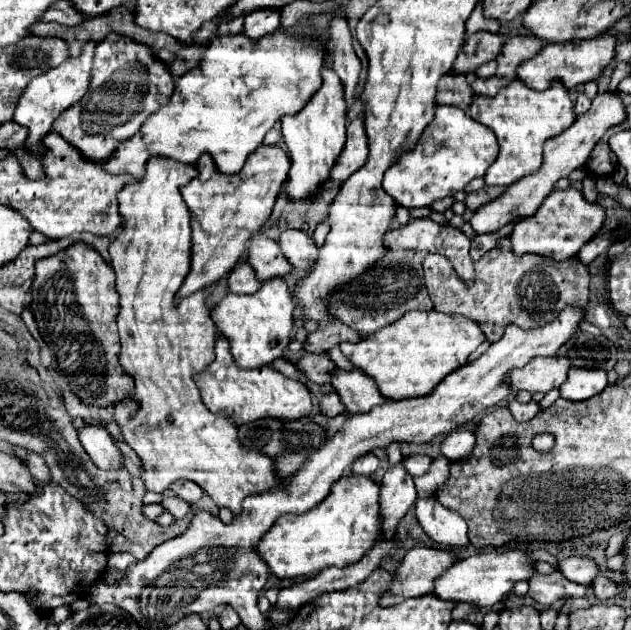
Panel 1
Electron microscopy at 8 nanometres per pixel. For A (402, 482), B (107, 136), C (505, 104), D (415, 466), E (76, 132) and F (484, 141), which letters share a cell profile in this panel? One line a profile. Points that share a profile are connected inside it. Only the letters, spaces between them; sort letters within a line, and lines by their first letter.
A
B E
C
D
F

